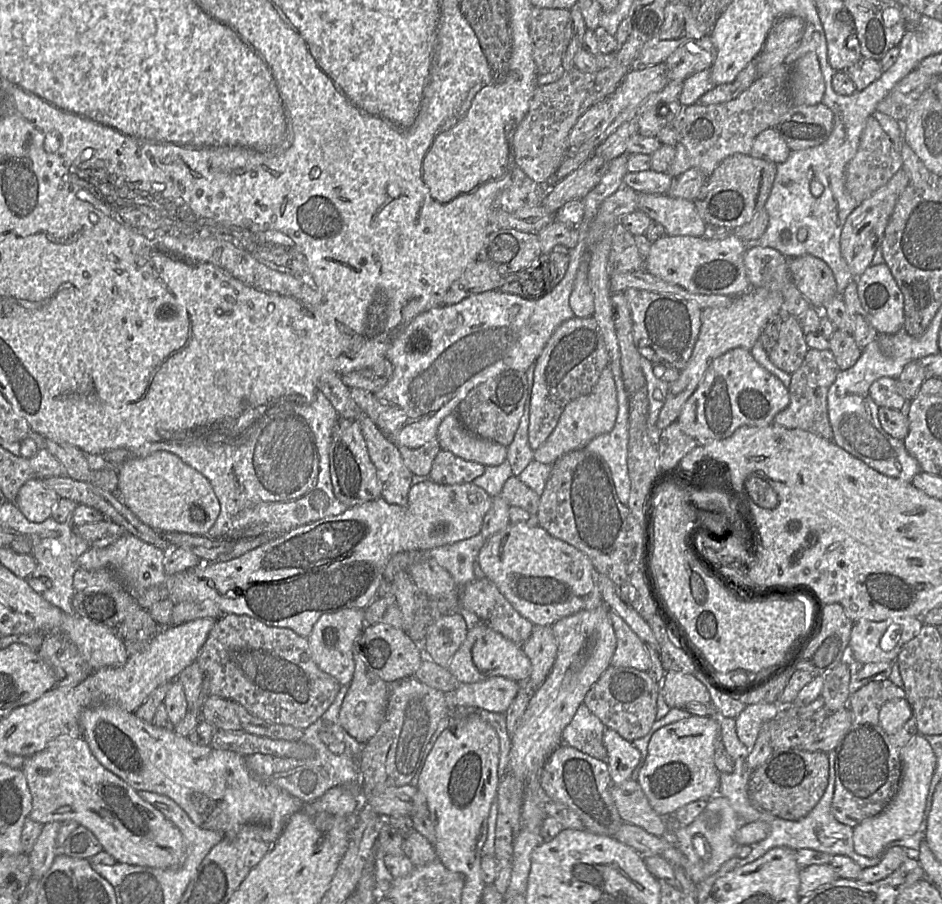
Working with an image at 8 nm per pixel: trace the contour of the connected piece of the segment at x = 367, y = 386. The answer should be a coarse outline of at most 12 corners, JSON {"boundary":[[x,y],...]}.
{"boundary":[[385,357],[345,373],[348,388],[375,393],[389,381],[392,363]]}

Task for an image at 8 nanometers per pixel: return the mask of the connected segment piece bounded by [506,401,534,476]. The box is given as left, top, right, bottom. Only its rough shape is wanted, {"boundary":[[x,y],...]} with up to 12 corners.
{"boundary":[[529,401],[506,461],[518,476],[533,460],[528,441]]}

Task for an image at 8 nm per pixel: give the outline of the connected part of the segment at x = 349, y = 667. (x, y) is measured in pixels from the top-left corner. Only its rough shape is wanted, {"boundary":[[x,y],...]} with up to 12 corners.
{"boundary":[[364,609],[321,616],[307,637],[317,666],[348,686]]}

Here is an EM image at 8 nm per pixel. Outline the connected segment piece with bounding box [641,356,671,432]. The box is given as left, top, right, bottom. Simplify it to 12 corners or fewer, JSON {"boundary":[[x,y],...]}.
{"boundary":[[641,356],[648,392],[647,428],[656,428],[668,383]]}

